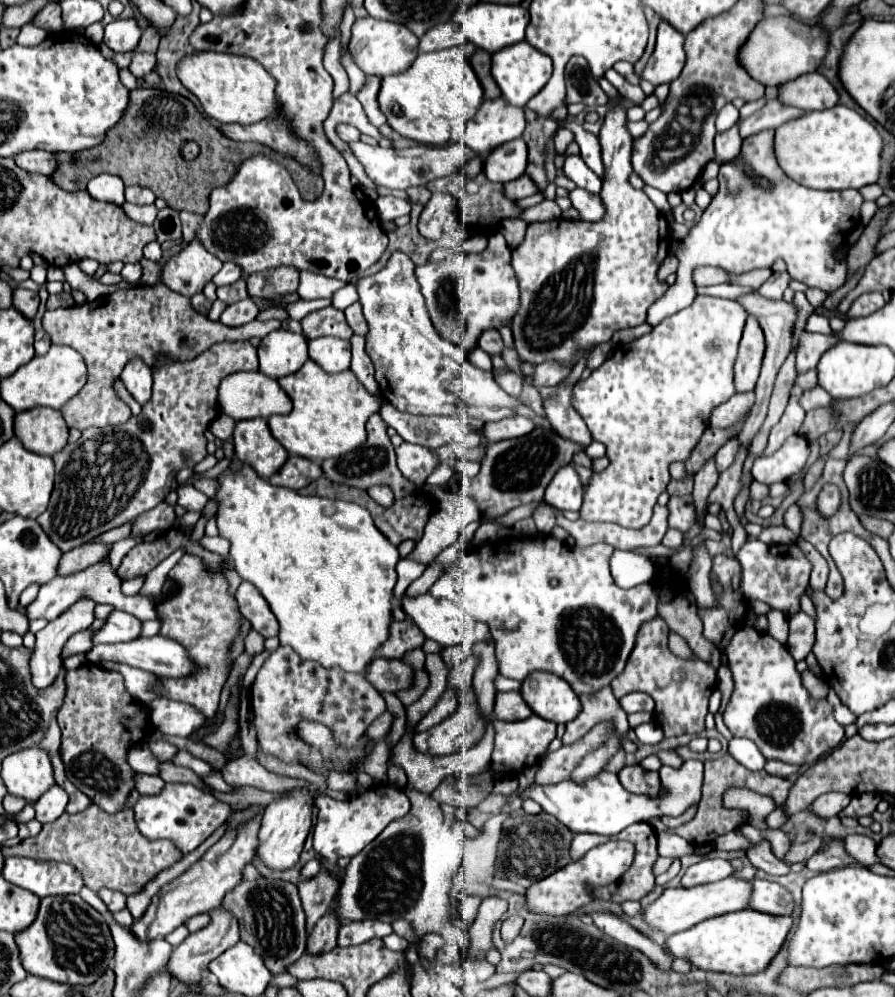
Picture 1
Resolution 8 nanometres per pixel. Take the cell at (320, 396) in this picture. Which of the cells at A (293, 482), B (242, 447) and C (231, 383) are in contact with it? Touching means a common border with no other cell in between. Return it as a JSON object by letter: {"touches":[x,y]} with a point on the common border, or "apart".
{"A":{"touches":[305,458]},"B":{"touches":[276,438]},"C":{"touches":[287,396]}}

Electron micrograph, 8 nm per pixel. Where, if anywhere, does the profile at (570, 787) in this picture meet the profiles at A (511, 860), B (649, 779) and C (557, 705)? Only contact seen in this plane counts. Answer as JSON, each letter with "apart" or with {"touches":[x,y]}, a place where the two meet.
{"A":{"touches":[559,821]},"B":{"touches":[641,793]},"C":"apart"}

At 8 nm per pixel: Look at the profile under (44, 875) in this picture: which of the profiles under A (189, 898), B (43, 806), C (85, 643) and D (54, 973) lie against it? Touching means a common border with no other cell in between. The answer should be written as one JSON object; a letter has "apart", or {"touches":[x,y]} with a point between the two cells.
{"A":"apart","B":"apart","C":"apart","D":{"touches":[59,894]}}

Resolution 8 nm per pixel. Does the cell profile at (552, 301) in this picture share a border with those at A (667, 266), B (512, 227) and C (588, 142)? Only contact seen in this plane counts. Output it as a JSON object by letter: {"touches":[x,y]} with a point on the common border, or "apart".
{"A":{"touches":[659,268]},"B":{"touches":[523,239]},"C":{"touches":[600,156]}}

